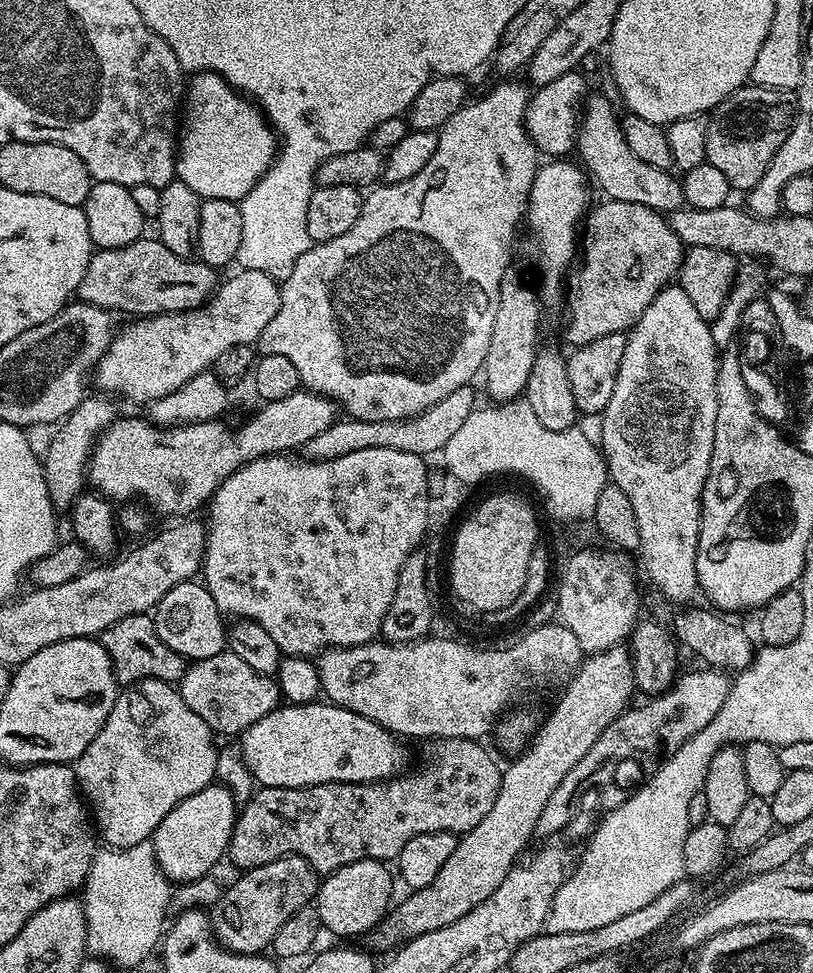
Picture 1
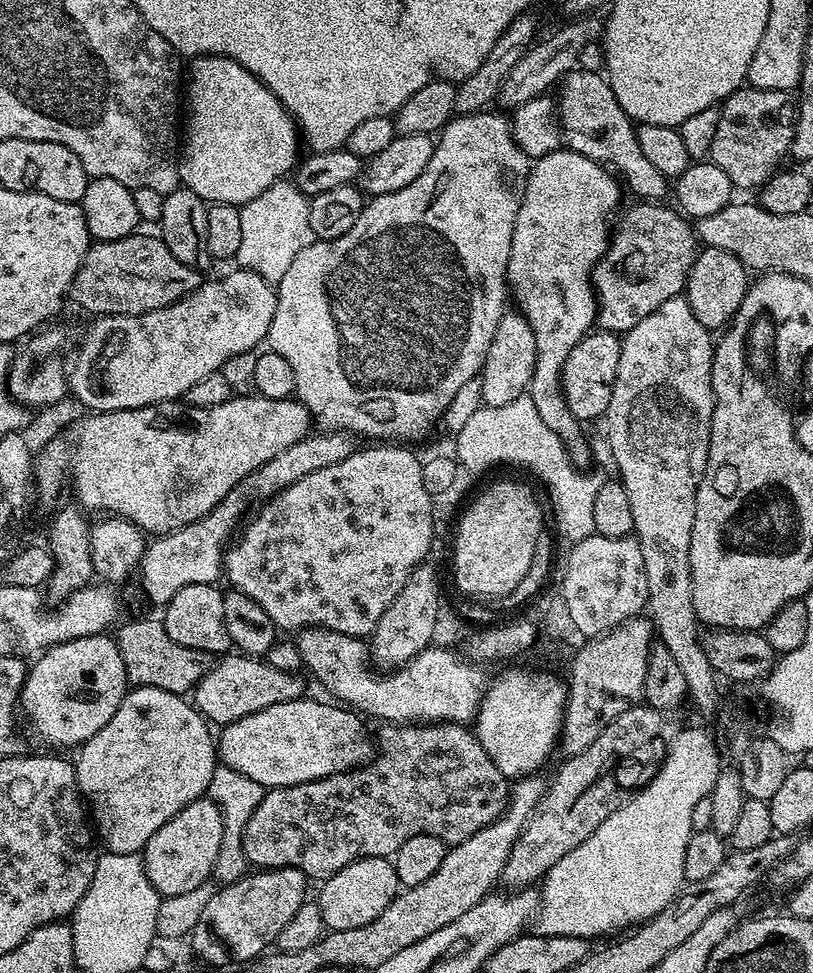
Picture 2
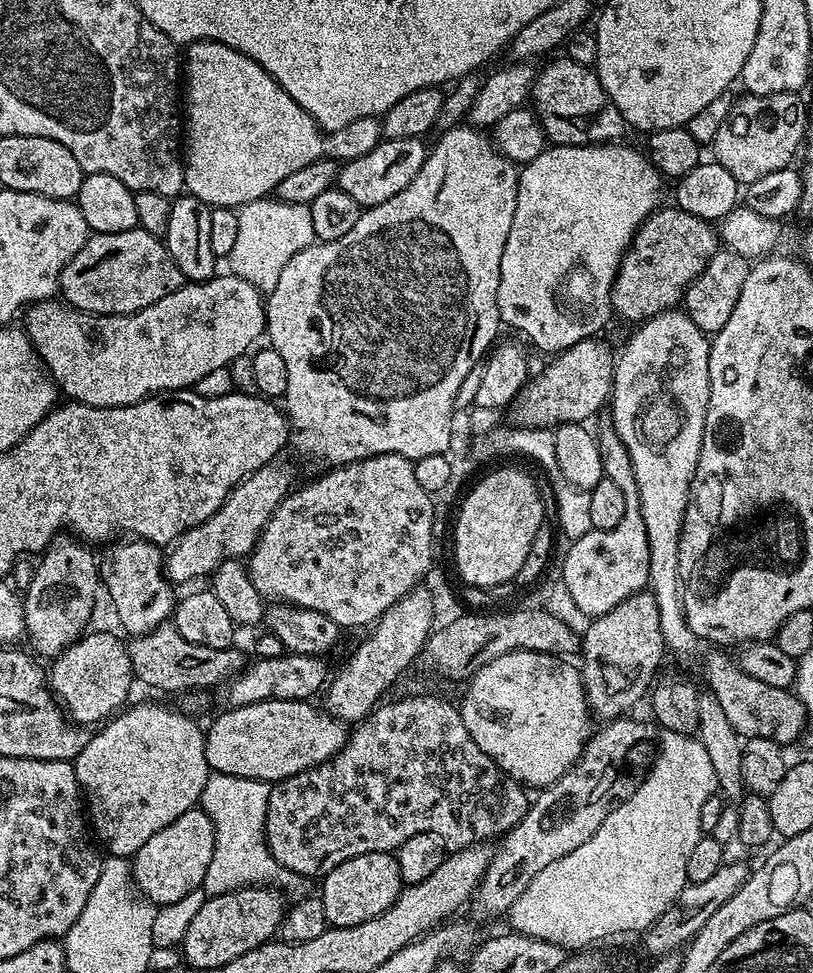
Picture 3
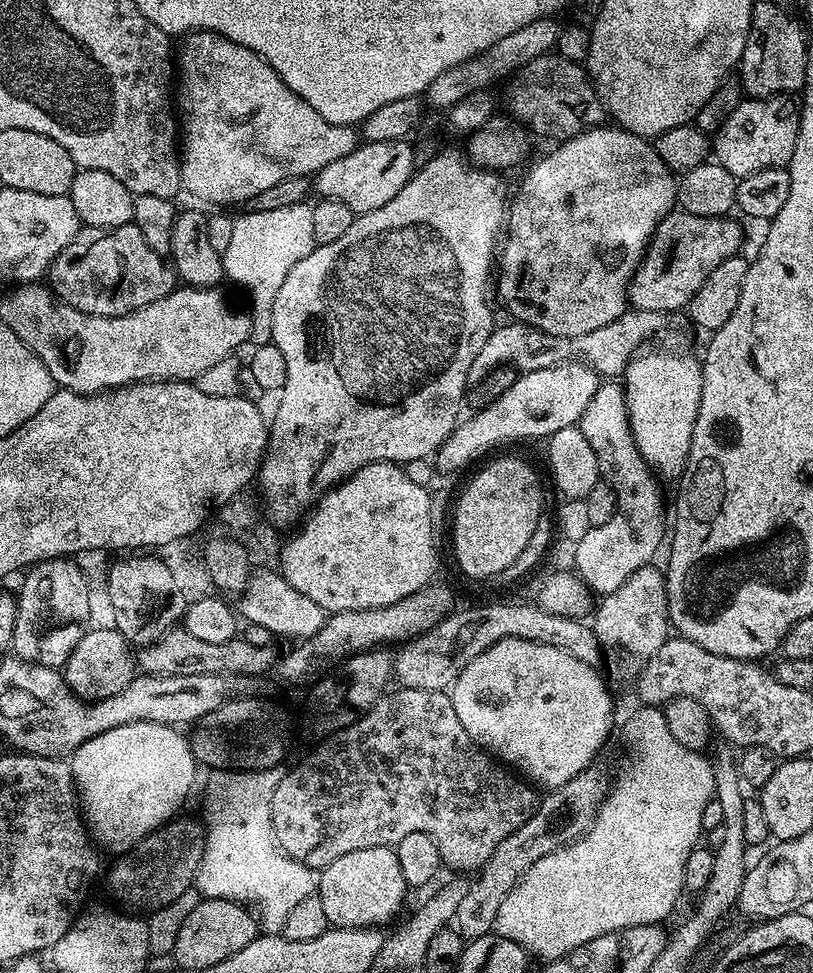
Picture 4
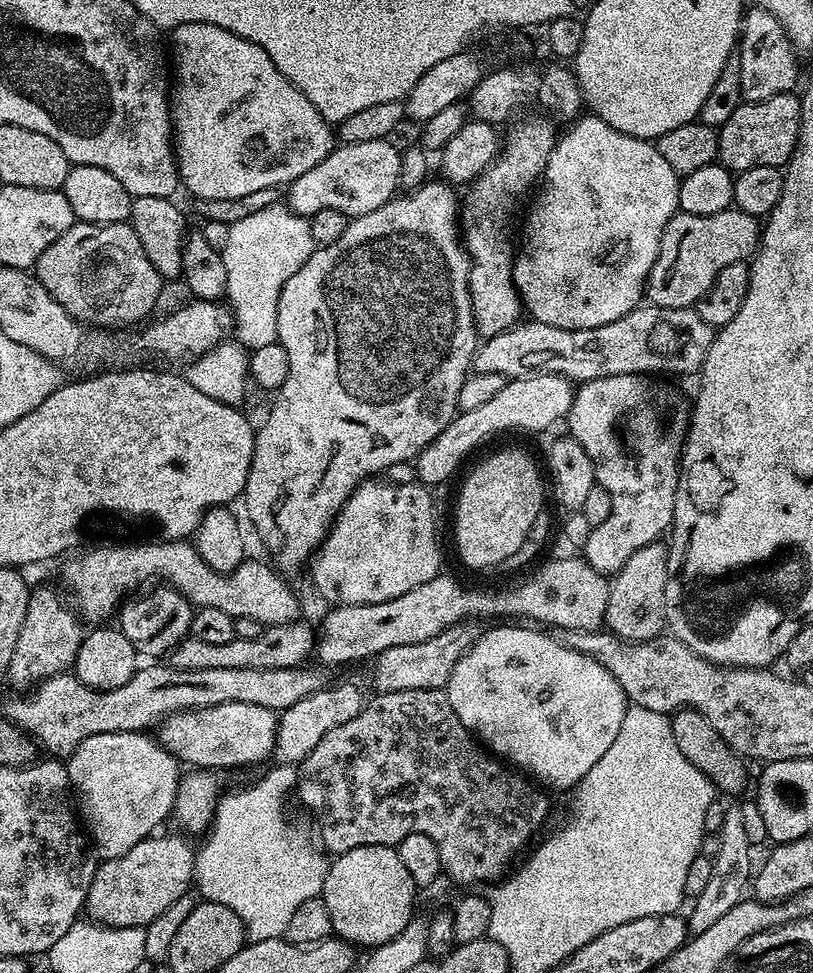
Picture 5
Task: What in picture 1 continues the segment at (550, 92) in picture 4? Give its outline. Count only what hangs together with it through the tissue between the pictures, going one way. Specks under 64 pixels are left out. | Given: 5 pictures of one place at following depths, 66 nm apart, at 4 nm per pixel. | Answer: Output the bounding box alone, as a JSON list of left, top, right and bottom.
[574,95,685,214]

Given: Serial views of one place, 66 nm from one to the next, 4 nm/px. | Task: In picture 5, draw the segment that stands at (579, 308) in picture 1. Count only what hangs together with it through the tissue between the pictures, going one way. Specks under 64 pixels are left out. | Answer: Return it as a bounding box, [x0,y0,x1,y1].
[647,206,760,308]

